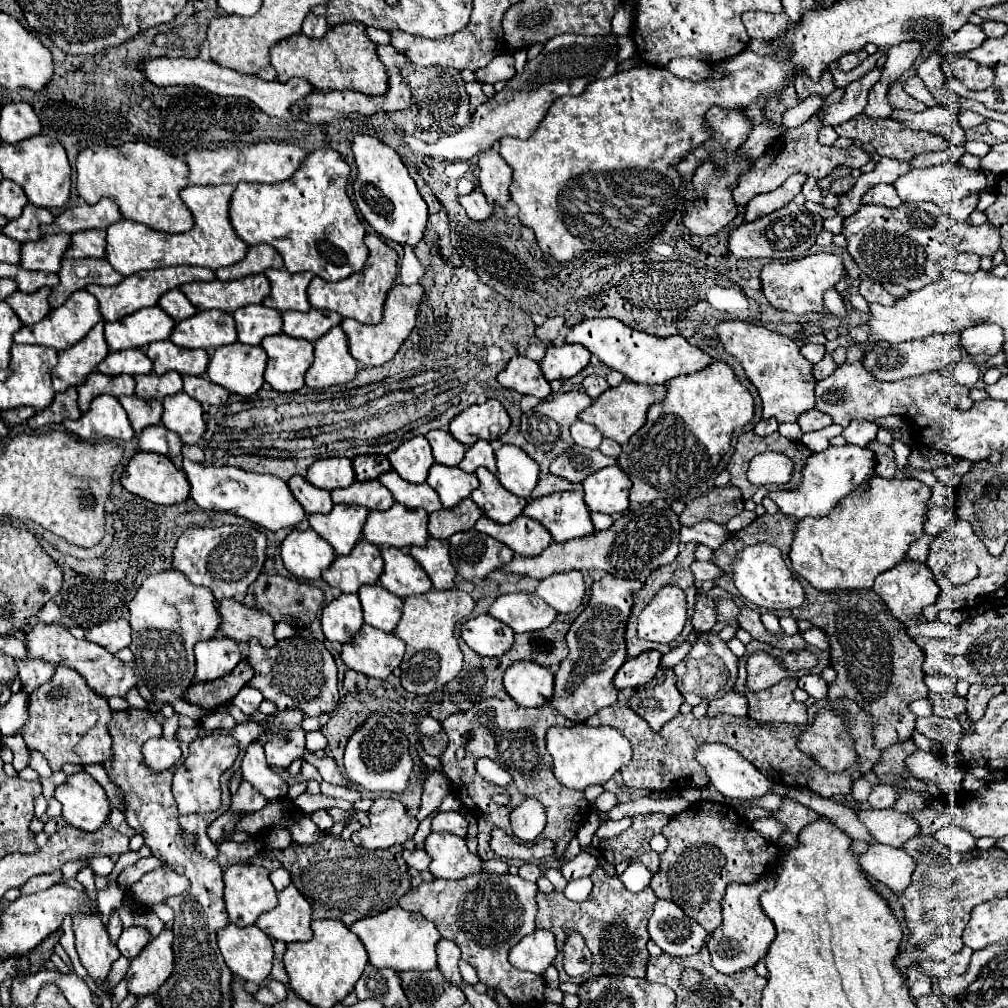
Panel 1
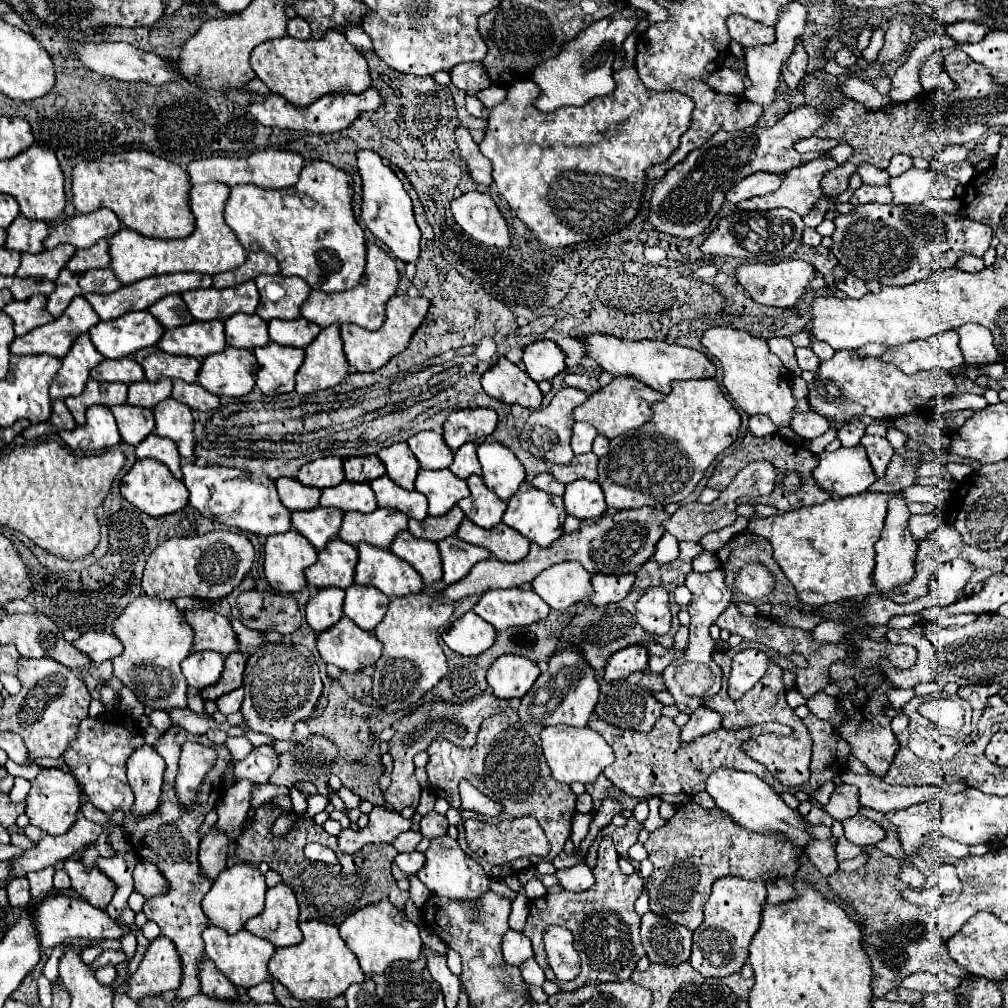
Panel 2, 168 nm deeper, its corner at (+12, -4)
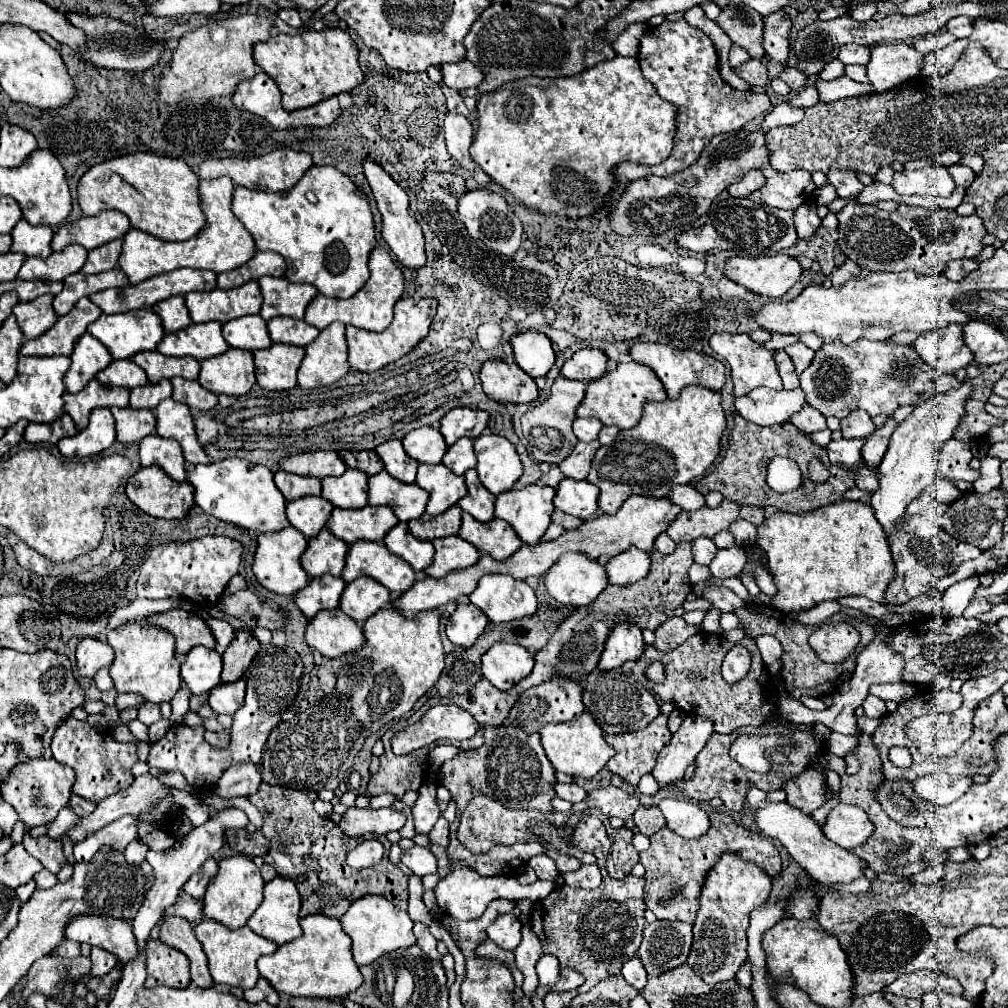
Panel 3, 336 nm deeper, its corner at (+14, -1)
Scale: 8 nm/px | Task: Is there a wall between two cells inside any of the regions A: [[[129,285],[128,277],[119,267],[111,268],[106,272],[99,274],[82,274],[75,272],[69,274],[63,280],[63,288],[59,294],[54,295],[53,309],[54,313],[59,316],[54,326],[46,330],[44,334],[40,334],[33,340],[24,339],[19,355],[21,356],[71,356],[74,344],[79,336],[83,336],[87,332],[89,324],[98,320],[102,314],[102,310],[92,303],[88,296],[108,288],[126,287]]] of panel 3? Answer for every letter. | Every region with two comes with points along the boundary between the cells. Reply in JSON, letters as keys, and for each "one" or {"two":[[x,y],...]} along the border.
{"A":{"two":[[87,297],[83,296],[67,313],[59,317]]}}

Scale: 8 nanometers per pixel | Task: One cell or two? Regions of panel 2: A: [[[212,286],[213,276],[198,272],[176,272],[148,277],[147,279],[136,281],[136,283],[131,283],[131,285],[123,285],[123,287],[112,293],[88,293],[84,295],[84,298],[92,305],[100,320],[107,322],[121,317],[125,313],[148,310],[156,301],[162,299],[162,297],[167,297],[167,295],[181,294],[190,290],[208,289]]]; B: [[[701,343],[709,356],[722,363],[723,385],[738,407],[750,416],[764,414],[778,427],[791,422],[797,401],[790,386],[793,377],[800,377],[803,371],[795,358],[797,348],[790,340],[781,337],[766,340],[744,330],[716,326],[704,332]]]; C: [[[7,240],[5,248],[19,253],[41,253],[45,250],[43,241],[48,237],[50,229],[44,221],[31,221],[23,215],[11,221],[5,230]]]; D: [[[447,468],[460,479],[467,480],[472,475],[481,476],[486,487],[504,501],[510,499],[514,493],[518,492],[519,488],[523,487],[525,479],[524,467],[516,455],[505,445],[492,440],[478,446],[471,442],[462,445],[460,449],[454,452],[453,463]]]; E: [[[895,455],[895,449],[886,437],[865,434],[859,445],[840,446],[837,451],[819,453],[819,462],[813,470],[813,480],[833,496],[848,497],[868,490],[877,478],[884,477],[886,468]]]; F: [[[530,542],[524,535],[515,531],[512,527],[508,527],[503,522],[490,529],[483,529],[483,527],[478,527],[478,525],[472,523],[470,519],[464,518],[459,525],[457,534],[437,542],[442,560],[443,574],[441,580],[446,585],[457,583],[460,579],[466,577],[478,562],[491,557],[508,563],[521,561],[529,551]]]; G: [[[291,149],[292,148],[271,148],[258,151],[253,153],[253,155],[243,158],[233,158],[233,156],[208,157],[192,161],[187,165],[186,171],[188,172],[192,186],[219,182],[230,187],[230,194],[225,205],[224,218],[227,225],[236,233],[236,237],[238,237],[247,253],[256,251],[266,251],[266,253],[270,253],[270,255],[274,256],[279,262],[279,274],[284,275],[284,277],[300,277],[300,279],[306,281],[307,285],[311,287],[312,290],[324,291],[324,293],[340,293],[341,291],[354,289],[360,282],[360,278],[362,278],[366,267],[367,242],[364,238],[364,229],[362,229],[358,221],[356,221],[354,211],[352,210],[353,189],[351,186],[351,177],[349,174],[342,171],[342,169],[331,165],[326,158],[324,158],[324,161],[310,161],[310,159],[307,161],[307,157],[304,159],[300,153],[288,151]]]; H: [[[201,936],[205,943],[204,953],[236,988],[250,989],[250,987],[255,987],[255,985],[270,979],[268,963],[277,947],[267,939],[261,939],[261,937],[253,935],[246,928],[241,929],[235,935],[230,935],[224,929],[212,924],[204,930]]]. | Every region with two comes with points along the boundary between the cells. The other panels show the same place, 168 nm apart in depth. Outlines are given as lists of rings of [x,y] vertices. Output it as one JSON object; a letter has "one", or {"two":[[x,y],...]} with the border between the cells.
{"A":"one","B":{"two":[[767,340],[768,347],[793,376]]},"C":"one","D":{"two":[[477,446],[476,455],[481,468],[481,476]]},"E":{"two":[[860,444],[864,447],[871,469],[877,477]]},"F":{"two":[[457,534],[461,540],[485,548],[492,556]]},"G":{"two":[[306,160],[299,179],[290,186],[267,189],[251,183],[237,183],[231,188]]},"H":"one"}

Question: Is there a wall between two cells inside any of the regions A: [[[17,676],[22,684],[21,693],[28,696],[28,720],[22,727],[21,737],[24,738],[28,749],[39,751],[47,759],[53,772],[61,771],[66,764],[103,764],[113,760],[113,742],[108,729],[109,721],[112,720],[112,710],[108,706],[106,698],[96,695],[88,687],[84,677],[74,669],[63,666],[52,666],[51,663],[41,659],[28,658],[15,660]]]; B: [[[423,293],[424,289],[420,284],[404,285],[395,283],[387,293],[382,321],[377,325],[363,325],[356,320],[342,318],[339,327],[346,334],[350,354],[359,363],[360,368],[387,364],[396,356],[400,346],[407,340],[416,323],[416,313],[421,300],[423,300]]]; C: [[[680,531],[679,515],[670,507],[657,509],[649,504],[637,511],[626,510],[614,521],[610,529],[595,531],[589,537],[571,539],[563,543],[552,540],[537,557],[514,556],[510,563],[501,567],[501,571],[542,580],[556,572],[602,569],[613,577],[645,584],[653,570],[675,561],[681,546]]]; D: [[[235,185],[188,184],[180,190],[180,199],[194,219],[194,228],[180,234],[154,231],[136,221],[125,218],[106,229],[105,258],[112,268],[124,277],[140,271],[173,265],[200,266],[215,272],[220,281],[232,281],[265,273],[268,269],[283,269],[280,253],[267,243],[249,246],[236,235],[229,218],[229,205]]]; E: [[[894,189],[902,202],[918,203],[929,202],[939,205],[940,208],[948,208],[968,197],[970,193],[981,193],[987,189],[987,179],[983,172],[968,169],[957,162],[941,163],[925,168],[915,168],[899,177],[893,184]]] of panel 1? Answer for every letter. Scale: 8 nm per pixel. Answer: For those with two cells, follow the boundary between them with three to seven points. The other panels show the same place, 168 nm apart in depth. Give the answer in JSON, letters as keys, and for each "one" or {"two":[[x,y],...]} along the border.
{"A":{"two":[[55,666],[51,677],[28,697]]},"B":"one","C":"one","D":{"two":[[248,245],[242,258],[228,266],[220,267],[215,272]]},"E":"one"}

